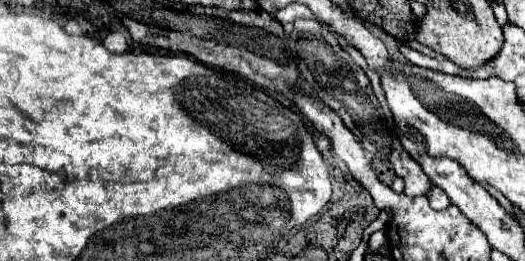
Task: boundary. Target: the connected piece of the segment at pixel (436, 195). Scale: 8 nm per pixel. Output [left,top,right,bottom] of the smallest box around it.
[427,185,451,209]

